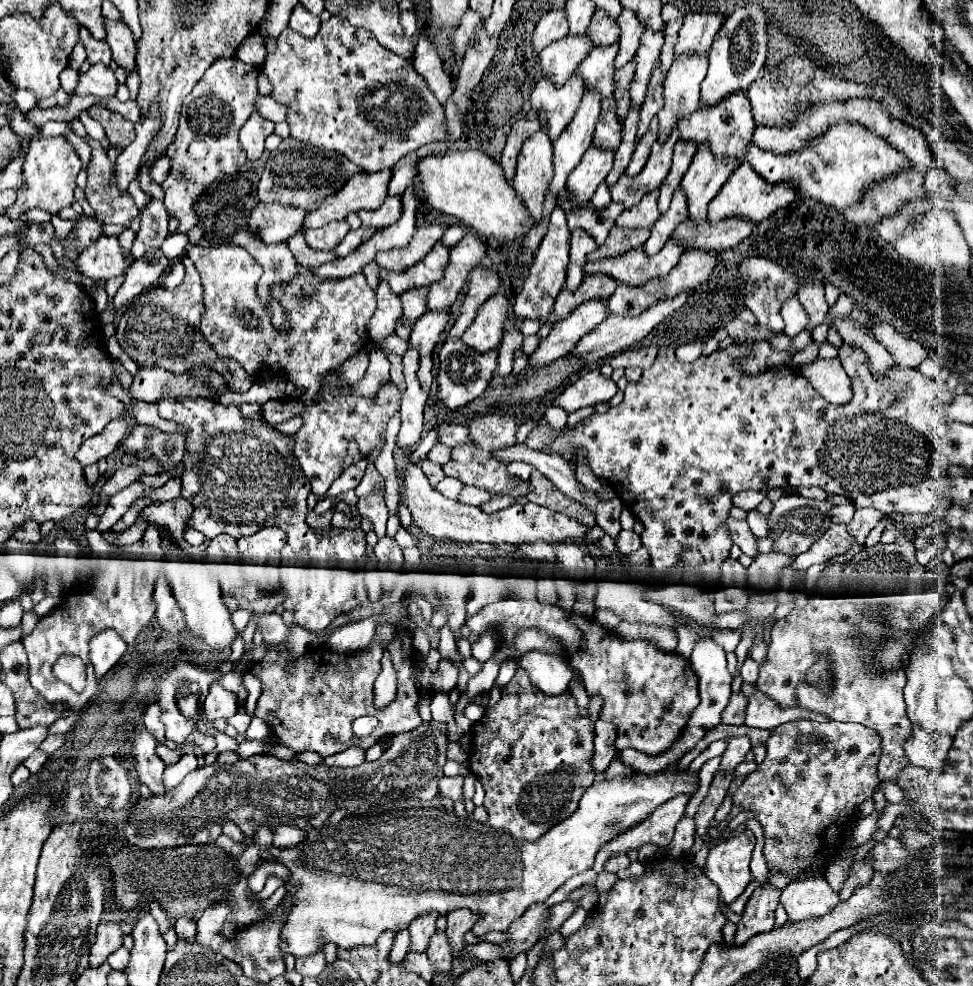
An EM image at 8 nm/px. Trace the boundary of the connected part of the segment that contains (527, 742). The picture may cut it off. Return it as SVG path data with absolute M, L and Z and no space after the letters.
M520 668L516 670L514 678L502 688L500 702L472 726L470 734L472 750L468 764L470 770L482 780L486 790L484 806L488 810L488 824L494 830L508 832L514 838L534 842L546 834L546 830L566 820L578 808L584 790L594 780L594 722L590 718L578 716L576 700L570 692L564 692L560 696L548 696L540 692L530 682L528 674Z

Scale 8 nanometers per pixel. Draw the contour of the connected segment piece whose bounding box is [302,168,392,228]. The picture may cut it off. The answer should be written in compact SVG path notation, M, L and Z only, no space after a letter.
M388 168L352 174L344 188L340 188L336 194L330 194L320 208L306 214L302 228L320 228L332 220L344 220L350 212L380 208L388 194L390 178L392 170Z

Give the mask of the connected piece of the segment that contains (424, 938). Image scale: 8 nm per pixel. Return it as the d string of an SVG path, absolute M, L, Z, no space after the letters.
M436 912L418 916L416 920L410 922L408 930L410 930L410 938L412 938L410 952L424 952L428 948L430 936L436 932Z

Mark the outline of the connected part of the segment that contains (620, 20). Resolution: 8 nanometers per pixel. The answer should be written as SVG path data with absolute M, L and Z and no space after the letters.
M624 10L616 18L616 24L620 28L620 38L618 38L620 50L618 50L618 56L614 60L614 66L620 68L620 66L628 64L634 58L634 52L638 48L638 40L640 40L640 36L644 32L644 26L640 24L640 20L630 10Z

